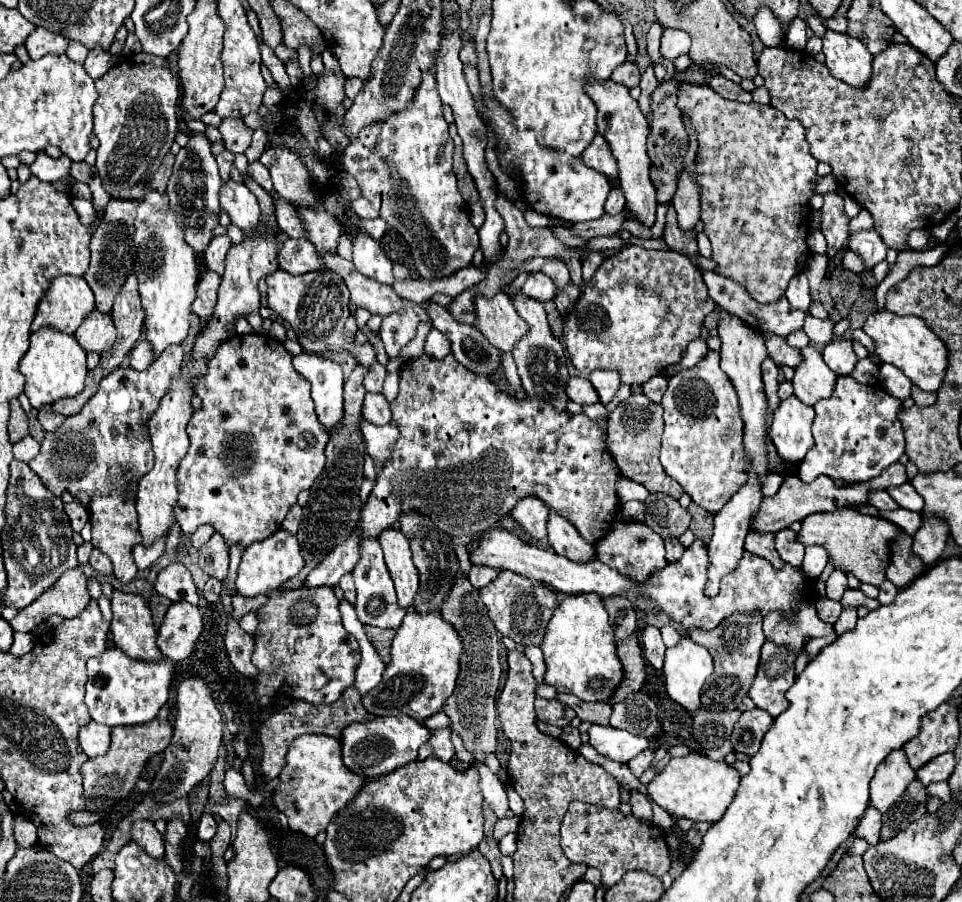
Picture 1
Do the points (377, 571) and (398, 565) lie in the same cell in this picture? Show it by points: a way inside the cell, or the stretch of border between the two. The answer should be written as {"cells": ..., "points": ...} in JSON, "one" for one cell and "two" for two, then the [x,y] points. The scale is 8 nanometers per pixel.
{"cells":"two","points":[[378,538],[384,554],[385,564],[394,582],[399,606],[406,609]]}

